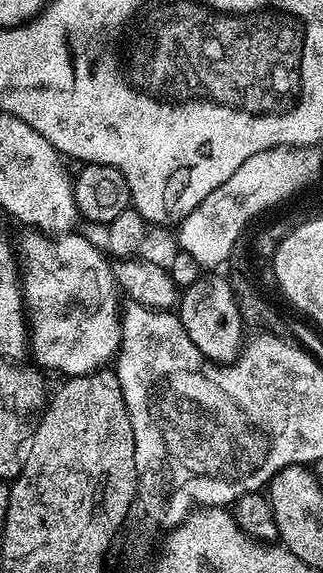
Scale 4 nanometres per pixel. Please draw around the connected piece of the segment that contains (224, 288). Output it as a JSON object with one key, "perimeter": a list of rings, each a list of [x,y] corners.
{"perimeter":[[[203,275],[191,287],[187,287],[179,297],[179,316],[191,343],[203,351],[210,361],[227,363],[240,352],[243,344],[243,326],[235,295],[228,280],[222,277]]]}

